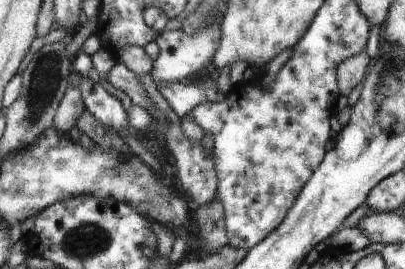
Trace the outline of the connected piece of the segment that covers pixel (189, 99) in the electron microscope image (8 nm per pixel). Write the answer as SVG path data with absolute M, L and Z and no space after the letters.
M217 74L212 78L212 82L206 80L191 81L188 83L167 83L159 87L160 93L167 99L171 108L180 116L187 115L199 103L205 101L221 102L226 95L217 90Z

